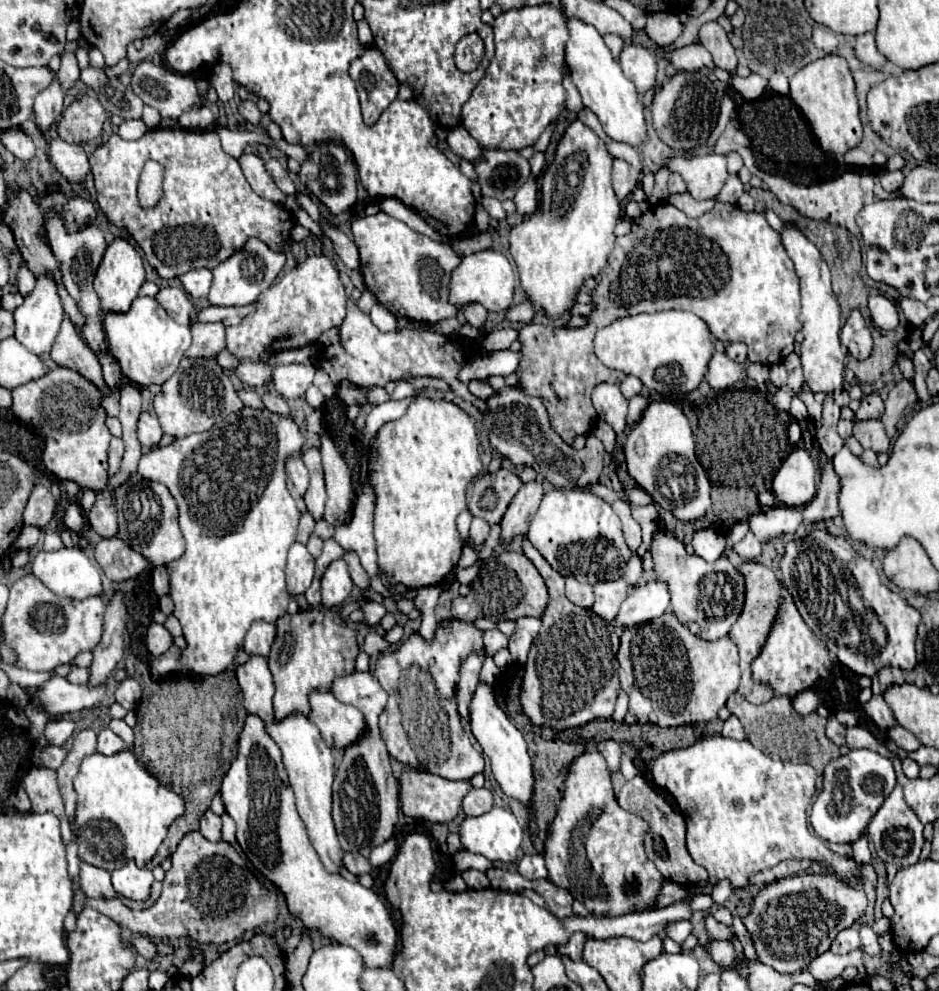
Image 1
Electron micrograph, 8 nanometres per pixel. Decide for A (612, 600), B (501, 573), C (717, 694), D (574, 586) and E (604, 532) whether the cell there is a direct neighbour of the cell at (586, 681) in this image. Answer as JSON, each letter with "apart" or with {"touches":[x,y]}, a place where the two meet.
{"A":{"touches":[602,618]},"B":{"touches":[542,578]},"C":{"touches":[617,662]},"D":{"touches":[570,600]},"E":{"touches":[544,557]}}

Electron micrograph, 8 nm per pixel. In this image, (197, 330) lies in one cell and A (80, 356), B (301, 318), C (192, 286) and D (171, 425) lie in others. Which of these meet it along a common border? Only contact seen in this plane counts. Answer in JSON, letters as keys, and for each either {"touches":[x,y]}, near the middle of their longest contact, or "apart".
{"A":"apart","B":{"touches":[225,336]},"C":"apart","D":{"touches":[199,357]}}

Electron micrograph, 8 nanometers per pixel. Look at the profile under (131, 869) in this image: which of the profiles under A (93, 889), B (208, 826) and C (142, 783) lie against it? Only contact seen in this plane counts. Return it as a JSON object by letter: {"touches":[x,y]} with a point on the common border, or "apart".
{"A":{"touches":[112,883]},"B":"apart","C":{"touches":[127,862]}}

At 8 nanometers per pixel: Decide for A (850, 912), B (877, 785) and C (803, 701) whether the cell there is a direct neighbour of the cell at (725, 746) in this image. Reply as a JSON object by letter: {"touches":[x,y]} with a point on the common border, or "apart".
{"A":{"touches":[836,878]},"B":{"touches":[809,819]},"C":"apart"}

